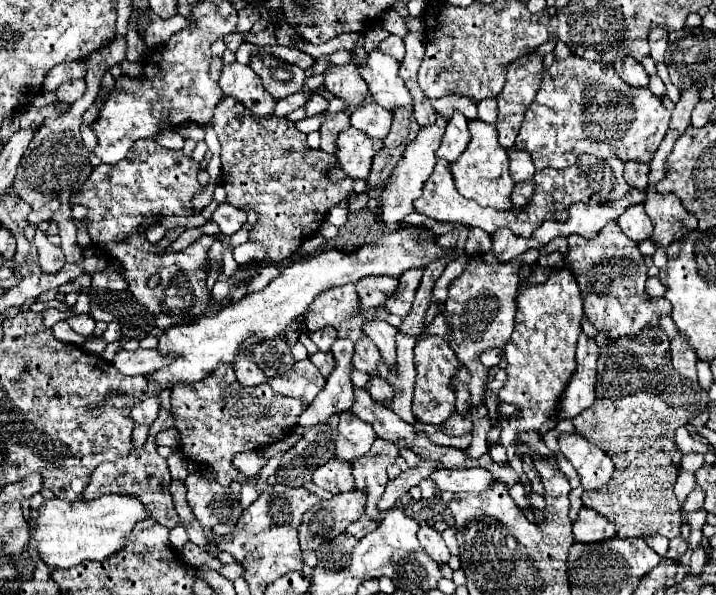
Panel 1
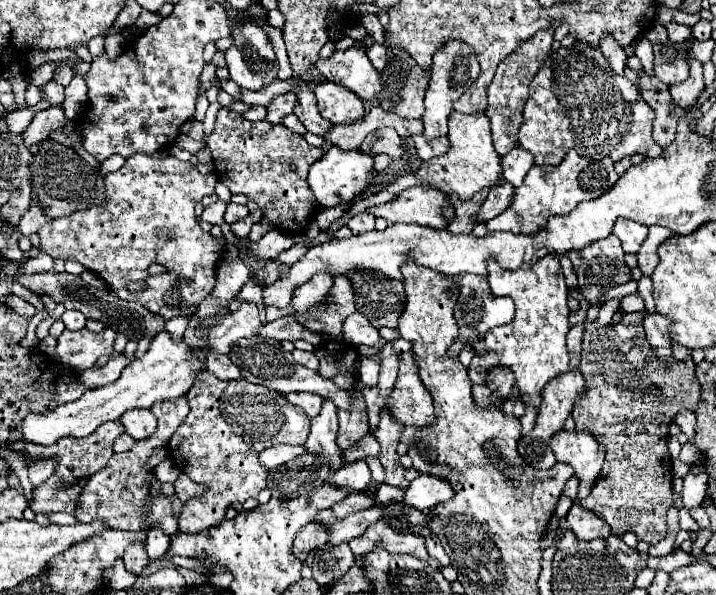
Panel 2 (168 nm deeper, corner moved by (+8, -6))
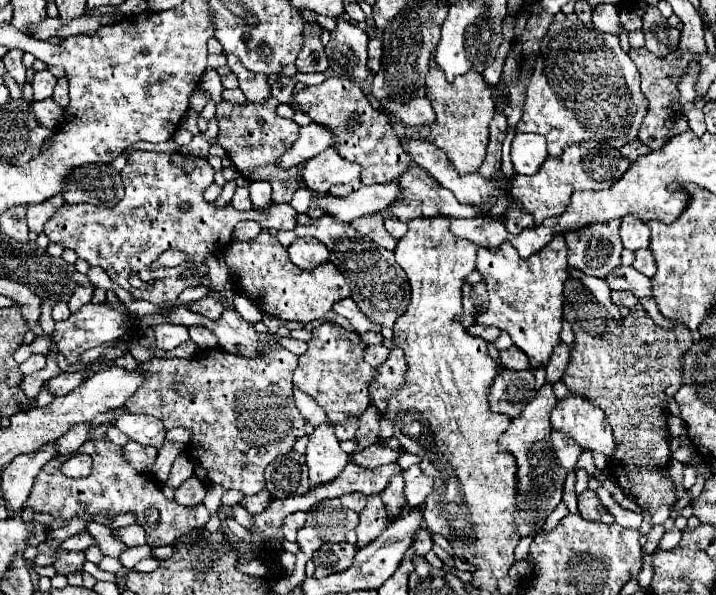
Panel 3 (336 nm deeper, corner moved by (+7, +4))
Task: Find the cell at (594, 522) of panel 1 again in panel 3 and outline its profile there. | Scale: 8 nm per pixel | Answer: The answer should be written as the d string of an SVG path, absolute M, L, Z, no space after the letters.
M584 491L582 495L578 495L578 511L582 517L586 517L590 521L614 523L614 515L606 511L606 507L600 503L600 499L594 491Z

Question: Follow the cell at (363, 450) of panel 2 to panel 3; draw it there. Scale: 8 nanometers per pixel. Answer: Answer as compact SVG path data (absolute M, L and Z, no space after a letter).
M350 417L350 421L346 425L336 425L336 437L340 441L354 439L356 437L356 431L358 431L358 419L356 417Z

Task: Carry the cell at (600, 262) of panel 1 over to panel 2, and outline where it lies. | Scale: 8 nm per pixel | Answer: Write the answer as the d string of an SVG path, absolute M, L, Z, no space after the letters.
M609 235L601 241L593 241L589 243L587 247L579 249L579 251L569 251L567 257L571 259L573 267L575 267L575 273L577 273L577 279L579 279L579 293L581 293L581 299L585 299L589 305L597 305L601 295L615 287L615 285L621 285L621 283L627 283L629 281L629 267L625 265L625 259L623 259L623 249L621 249L621 241L617 239L617 235Z

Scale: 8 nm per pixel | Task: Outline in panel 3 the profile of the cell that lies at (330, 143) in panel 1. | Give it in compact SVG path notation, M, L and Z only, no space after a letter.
M306 23L302 33L302 49L296 59L296 67L300 73L312 73L318 71L318 67L328 67L328 59L324 53L324 47L320 43L322 27L318 23Z

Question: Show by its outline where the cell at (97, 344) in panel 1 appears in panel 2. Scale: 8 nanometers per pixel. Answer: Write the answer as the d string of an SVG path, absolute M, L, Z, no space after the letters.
M85 329L79 331L63 331L59 335L59 343L55 349L55 359L59 365L69 367L73 371L81 371L87 367L93 367L95 361L103 355L111 357L113 351L113 341L117 333L113 329L103 329L99 333Z

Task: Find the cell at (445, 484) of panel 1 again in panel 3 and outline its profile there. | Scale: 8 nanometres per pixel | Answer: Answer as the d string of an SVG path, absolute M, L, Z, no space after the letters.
M412 465L404 473L406 473L406 503L410 507L420 507L432 491L432 479L422 475L418 465Z

